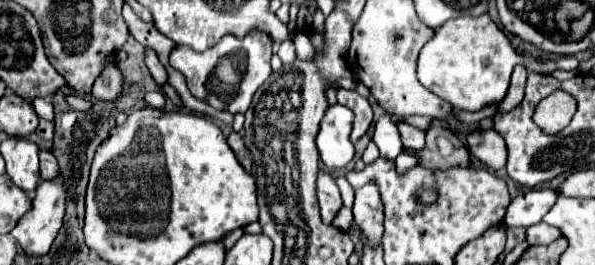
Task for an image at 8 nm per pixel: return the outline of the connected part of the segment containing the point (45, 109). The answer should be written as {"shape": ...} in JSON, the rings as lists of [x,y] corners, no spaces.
{"shape":[[[35,99],[33,101],[33,107],[37,111],[37,115],[45,121],[55,121],[55,111],[53,111],[53,103],[49,99]]]}

